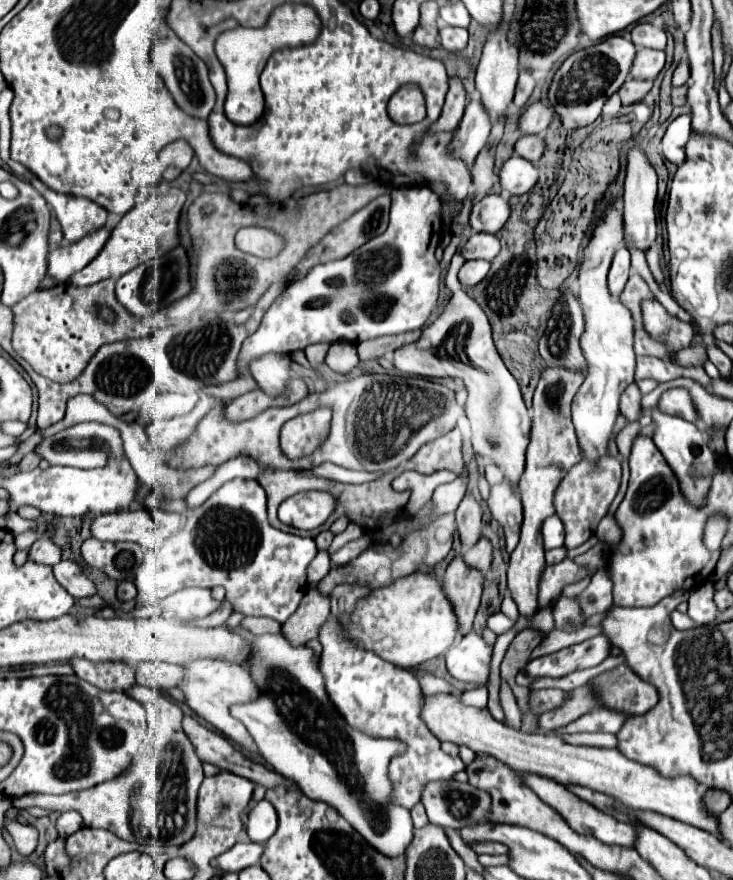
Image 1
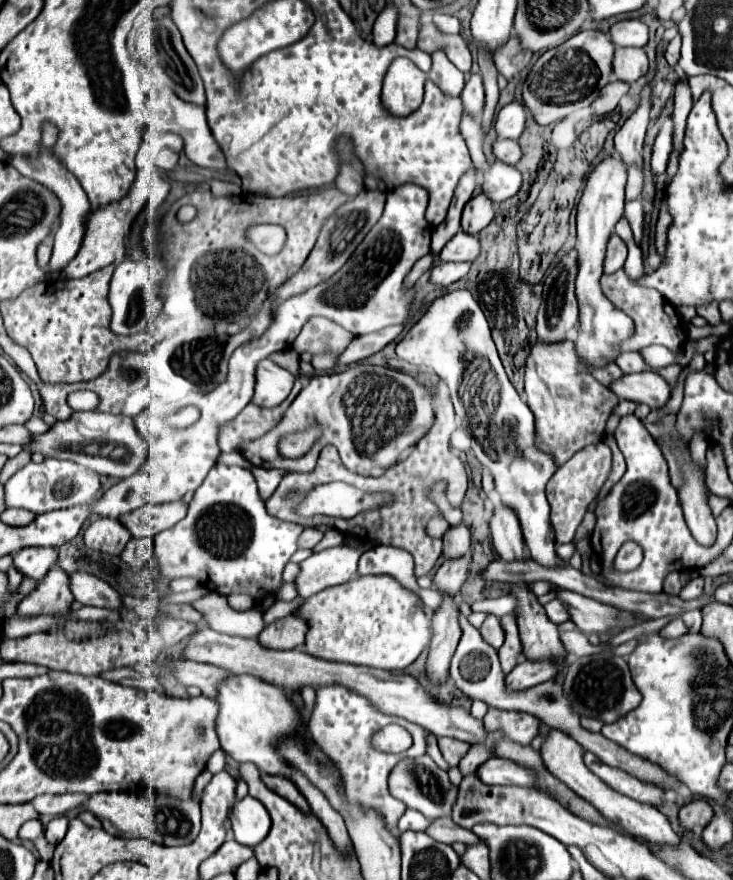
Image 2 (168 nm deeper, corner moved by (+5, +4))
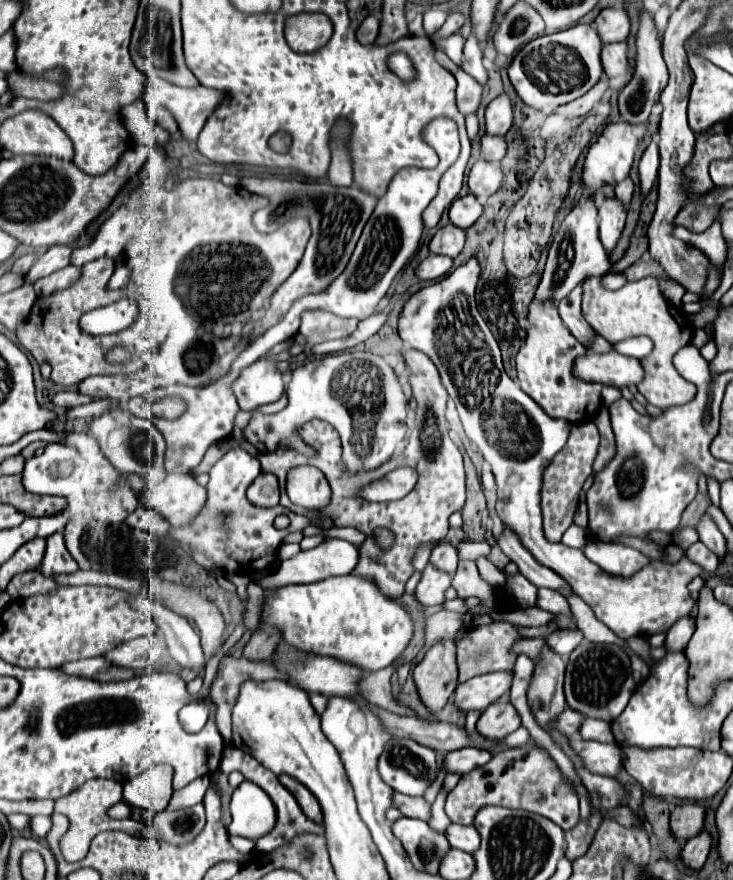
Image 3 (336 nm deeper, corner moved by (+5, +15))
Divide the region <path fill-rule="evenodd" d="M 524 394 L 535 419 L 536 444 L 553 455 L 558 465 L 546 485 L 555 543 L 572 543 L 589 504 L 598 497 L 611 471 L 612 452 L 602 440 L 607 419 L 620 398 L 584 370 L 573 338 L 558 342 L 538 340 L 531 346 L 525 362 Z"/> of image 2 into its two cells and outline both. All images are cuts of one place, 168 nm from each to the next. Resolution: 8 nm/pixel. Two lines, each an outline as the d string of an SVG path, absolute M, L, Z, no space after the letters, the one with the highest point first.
M573 338L558 342L538 340L531 346L525 362L524 394L525 402L535 419L536 444L543 452L553 455L558 466L564 465L577 451L583 450L583 447L604 439L607 419L613 414L615 405L620 400L607 386L599 383L590 372L584 370Z
M602 440L583 447L583 450L577 451L564 465L558 466L546 485L546 499L550 506L550 522L556 545L572 543L577 527L588 512L589 504L598 497L606 483L611 466L611 449Z

